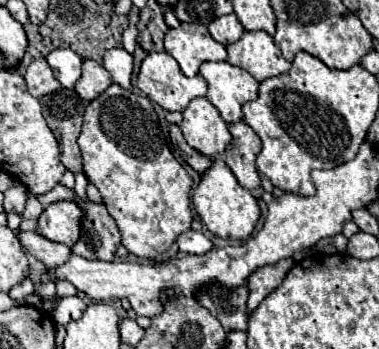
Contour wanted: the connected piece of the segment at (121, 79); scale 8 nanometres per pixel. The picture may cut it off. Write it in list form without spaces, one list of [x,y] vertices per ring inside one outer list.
[[[122,47],[110,49],[110,51],[106,53],[104,67],[106,67],[106,71],[112,75],[112,79],[114,79],[122,89],[130,89],[132,55],[128,55]]]

